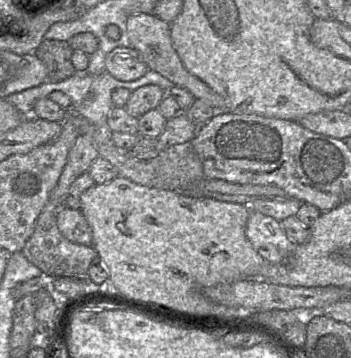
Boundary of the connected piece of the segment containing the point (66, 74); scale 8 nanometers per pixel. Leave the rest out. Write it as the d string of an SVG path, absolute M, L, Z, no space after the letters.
M43 40L34 54L47 69L47 81L64 81L77 72L72 64L73 49L66 41Z

